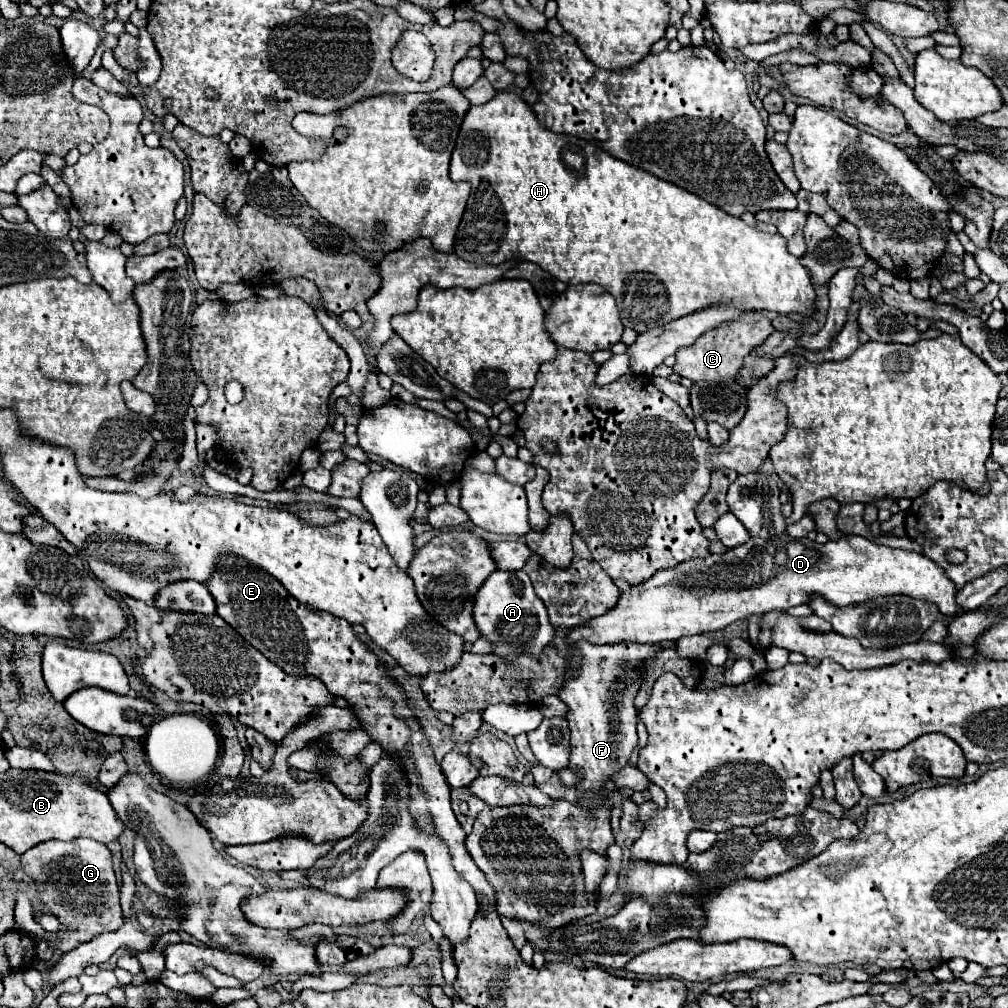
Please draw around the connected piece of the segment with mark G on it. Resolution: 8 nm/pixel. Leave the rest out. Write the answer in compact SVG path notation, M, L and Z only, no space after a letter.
M75 838L71 842L47 840L21 854L21 868L35 880L41 904L61 922L61 930L55 934L57 952L71 952L79 944L97 938L97 934L113 932L123 926L119 886L111 864L111 852L105 844L93 838Z

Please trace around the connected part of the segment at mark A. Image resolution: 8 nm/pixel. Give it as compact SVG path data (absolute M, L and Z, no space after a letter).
M495 570L475 596L473 618L479 632L495 646L493 654L503 660L513 660L519 654L541 654L541 650L553 640L555 628L549 622L545 604L537 598L529 576L523 570L503 572Z

